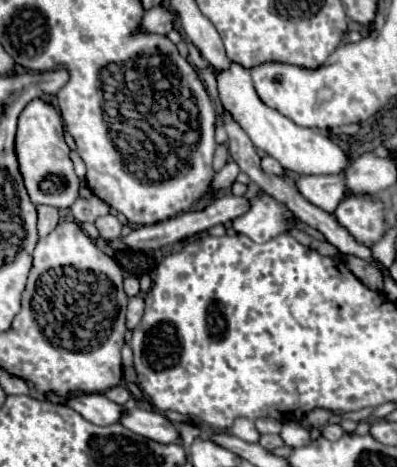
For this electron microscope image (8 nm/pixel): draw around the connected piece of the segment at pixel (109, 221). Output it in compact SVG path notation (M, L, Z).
M104 215L104 217L98 217L94 225L96 225L100 237L104 237L104 239L110 239L110 241L112 241L112 239L118 239L118 237L120 237L122 225L120 225L120 221L116 219L116 215Z

